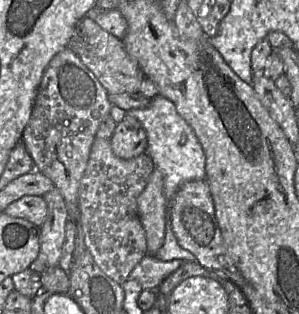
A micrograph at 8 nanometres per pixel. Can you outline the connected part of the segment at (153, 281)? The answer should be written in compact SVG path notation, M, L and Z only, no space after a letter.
M147 254L130 273L129 278L140 283L143 290L157 290L174 271L182 266L184 261L161 261Z

